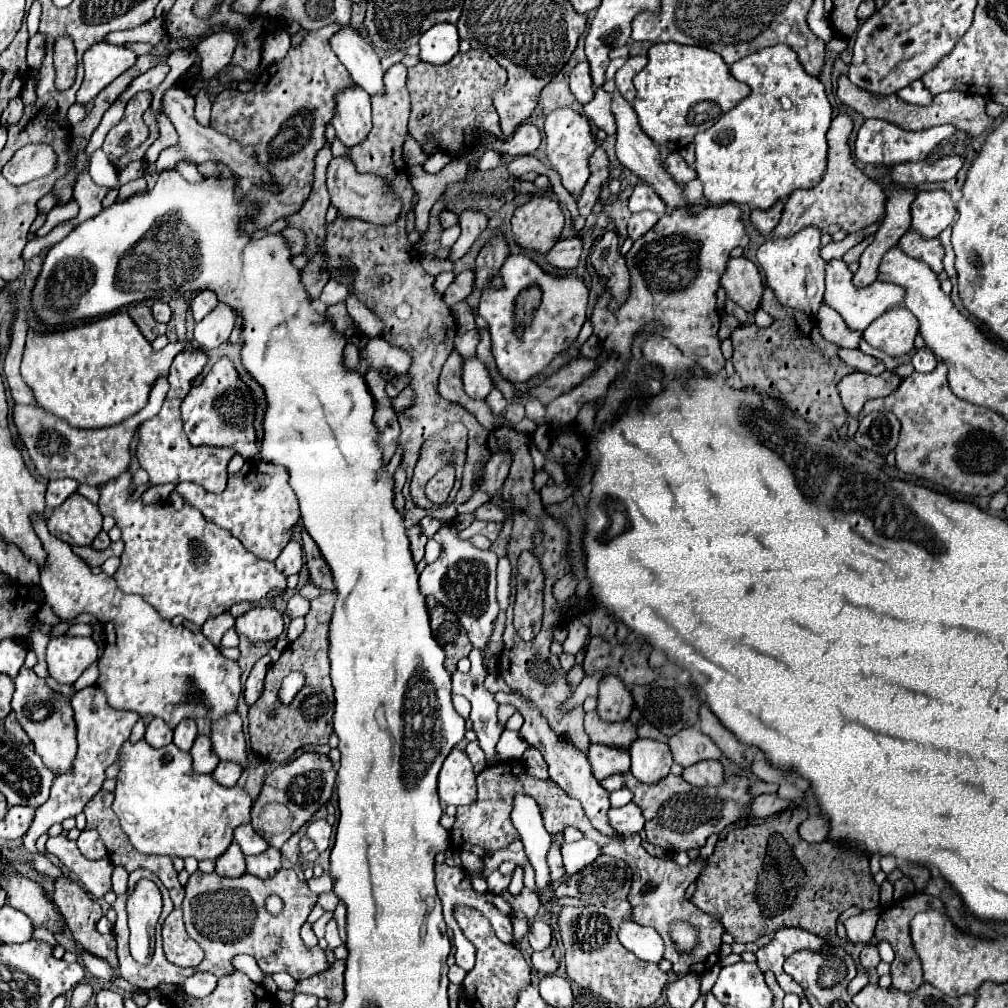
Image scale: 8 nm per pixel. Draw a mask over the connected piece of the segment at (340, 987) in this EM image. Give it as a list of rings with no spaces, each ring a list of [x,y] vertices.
[[[336,961],[336,963],[332,963],[332,967],[328,971],[300,981],[294,991],[288,991],[288,993],[278,991],[276,997],[280,1001],[290,1003],[296,993],[310,993],[316,997],[324,997],[330,1003],[342,1003],[344,1001],[344,969],[346,969],[346,963]]]

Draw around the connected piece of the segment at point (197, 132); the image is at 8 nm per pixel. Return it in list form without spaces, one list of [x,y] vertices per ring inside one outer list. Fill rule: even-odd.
[[[168,89],[164,99],[162,99],[162,105],[164,105],[164,111],[168,115],[168,119],[174,123],[178,135],[180,135],[180,145],[178,147],[168,147],[160,153],[158,161],[156,161],[156,167],[158,171],[164,171],[164,169],[174,169],[176,163],[182,159],[182,157],[188,157],[196,163],[204,163],[204,161],[214,161],[218,165],[224,165],[224,167],[230,167],[230,171],[238,177],[244,177],[248,179],[252,185],[260,186],[266,190],[276,191],[277,187],[273,184],[271,176],[267,169],[260,165],[256,161],[256,153],[254,149],[248,145],[240,145],[238,141],[232,141],[228,135],[224,133],[218,133],[210,127],[202,127],[196,117],[194,117],[194,97],[188,95],[184,89]]]

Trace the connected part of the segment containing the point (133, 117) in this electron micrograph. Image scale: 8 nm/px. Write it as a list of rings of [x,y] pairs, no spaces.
[[[148,91],[138,93],[126,105],[126,111],[120,123],[108,131],[104,141],[104,153],[108,155],[112,165],[116,165],[118,163],[116,159],[120,159],[128,149],[138,147],[146,139],[146,125],[142,121],[142,113],[150,105],[148,97],[152,97]]]

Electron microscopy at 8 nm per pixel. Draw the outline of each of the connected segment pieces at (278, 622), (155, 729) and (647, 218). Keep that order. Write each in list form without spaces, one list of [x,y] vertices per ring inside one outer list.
[[[274,605],[254,607],[236,617],[236,631],[252,641],[272,641],[284,631],[284,613]]]
[[[152,719],[152,723],[146,729],[144,741],[148,741],[152,747],[164,747],[172,743],[172,729],[162,719]]]
[[[642,211],[642,213],[634,213],[628,221],[628,235],[630,239],[640,239],[644,233],[648,233],[648,229],[652,229],[652,225],[656,225],[660,217],[652,211]]]

